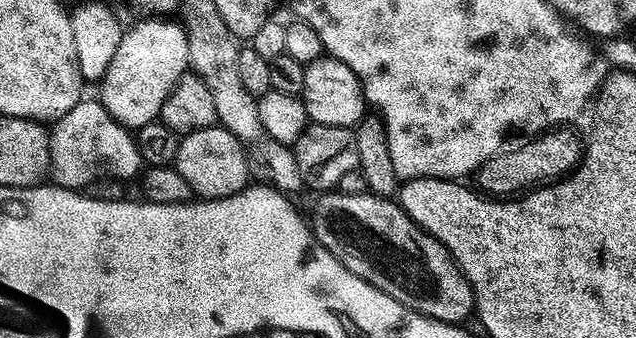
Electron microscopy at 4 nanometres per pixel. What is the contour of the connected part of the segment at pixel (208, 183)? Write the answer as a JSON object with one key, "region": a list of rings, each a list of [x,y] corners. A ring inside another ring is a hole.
{"region":[[[218,124],[206,129],[196,129],[193,133],[187,133],[181,137],[175,168],[179,171],[179,175],[183,175],[183,179],[187,179],[187,183],[192,187],[194,194],[207,201],[235,195],[241,189],[246,188],[251,181],[251,166],[239,139],[235,139],[235,135],[231,135],[231,131],[222,129]]]}

